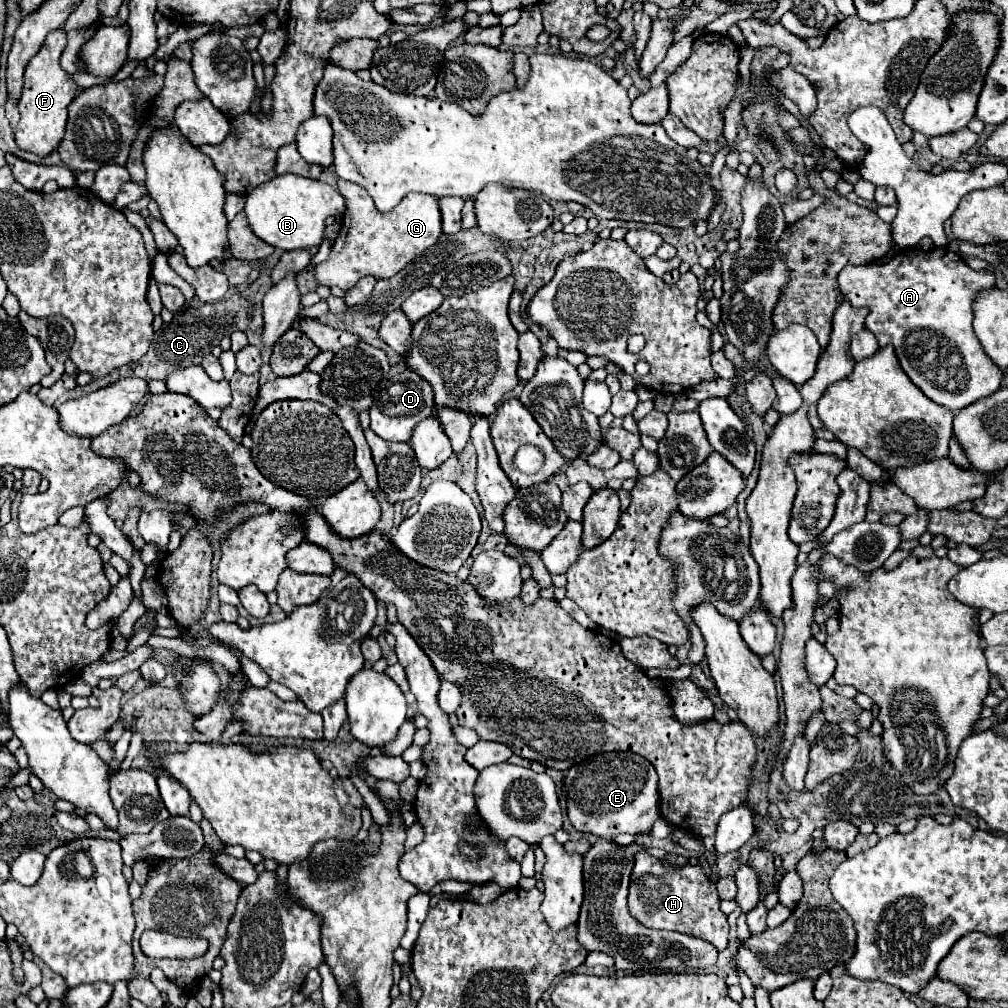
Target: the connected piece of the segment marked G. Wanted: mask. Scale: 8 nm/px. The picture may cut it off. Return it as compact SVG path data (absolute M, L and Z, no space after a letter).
M339 180L339 194L345 198L341 232L329 252L329 258L313 268L317 282L323 286L349 290L363 276L373 276L377 280L391 278L411 258L433 246L441 236L441 214L437 198L425 194L409 194L395 210L379 212L367 190L357 184Z

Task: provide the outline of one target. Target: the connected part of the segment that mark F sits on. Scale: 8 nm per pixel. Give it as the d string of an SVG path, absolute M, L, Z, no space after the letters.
M53 30L41 50L31 58L25 70L25 84L23 84L23 94L19 98L19 112L21 120L15 130L15 142L21 150L33 152L37 156L49 156L55 152L65 136L65 124L67 124L67 106L71 100L79 94L79 86L71 80L69 74L63 72L59 66L59 56L65 48L65 32L63 30Z

